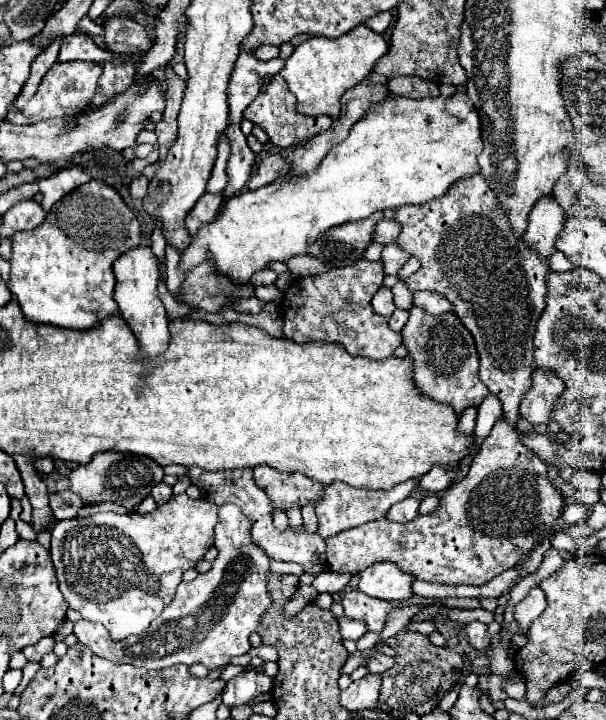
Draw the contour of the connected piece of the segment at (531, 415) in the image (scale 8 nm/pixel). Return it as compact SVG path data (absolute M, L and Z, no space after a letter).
M535 368L531 380L531 390L527 390L527 396L523 396L523 402L519 406L521 416L525 416L533 424L547 424L553 412L553 404L561 396L565 386L551 370Z

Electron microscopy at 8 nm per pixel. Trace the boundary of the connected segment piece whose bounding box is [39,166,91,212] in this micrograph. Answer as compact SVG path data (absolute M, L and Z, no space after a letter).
M67 166L61 172L57 172L55 176L39 180L39 192L43 194L43 202L41 202L43 210L49 212L57 200L61 200L65 194L69 194L71 190L79 188L81 184L85 184L89 180L91 180L91 176L79 166Z

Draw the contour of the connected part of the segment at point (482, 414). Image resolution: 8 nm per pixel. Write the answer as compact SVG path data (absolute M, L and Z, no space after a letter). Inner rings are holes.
M489 394L481 404L479 404L479 416L477 416L477 424L475 424L475 436L477 438L487 438L491 428L495 426L495 422L499 422L499 418L503 418L501 412L501 402Z

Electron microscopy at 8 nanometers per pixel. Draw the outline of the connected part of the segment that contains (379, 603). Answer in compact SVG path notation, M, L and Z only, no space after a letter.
M351 590L343 596L343 608L345 608L345 616L365 620L371 632L381 634L385 626L385 618L393 606L387 600L371 598L359 590Z

